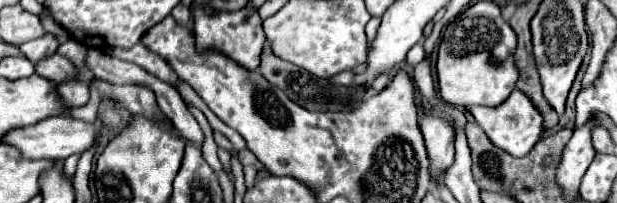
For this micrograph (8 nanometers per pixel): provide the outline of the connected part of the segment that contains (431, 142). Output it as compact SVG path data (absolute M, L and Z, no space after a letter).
M428 114L420 122L420 130L424 134L432 176L444 176L442 170L454 162L452 138L456 138L456 134L452 134L452 122L444 122L444 118L436 114Z

